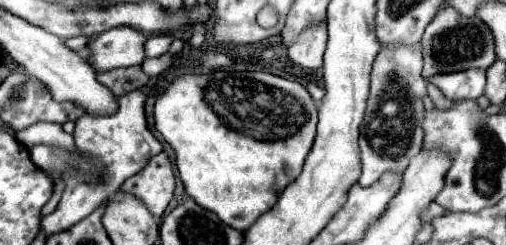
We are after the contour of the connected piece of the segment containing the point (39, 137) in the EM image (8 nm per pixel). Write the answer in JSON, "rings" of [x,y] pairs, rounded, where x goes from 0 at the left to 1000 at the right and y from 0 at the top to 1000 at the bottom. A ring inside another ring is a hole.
{"rings":[[[87,494],[36,535],[32,543],[32,567],[51,608],[59,608],[67,592],[111,592],[111,600],[142,608],[142,592],[146,592],[142,551],[126,543],[123,510],[115,510],[115,502],[87,502]]]}

